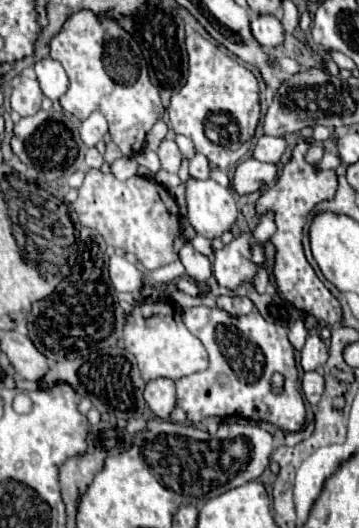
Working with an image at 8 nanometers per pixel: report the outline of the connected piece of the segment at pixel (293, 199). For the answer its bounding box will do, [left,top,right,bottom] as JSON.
[255,138,343,326]

